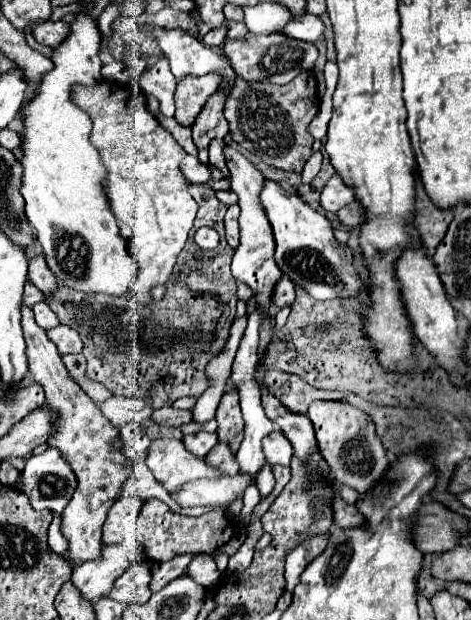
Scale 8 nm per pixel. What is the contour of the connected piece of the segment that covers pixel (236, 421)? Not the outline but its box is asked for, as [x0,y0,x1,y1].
[216,390,244,452]

